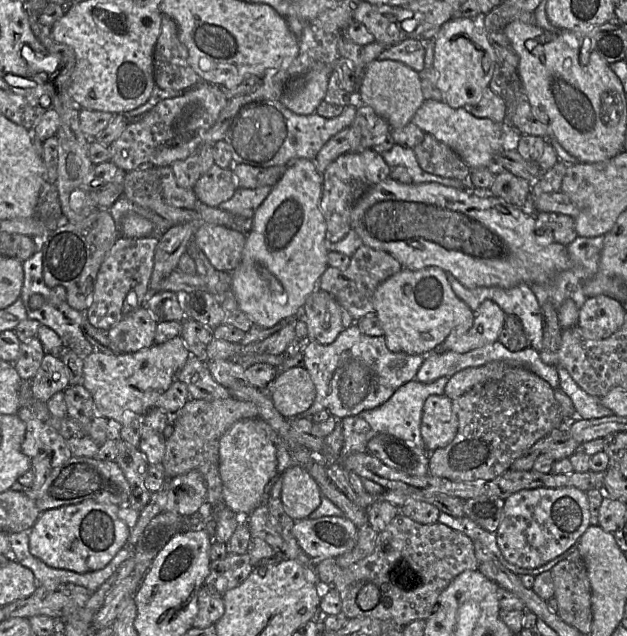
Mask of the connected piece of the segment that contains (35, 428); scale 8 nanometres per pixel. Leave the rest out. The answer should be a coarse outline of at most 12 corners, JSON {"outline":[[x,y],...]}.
{"outline":[[27,408],[21,444],[30,459],[46,456],[53,469],[73,457],[65,439]]}

